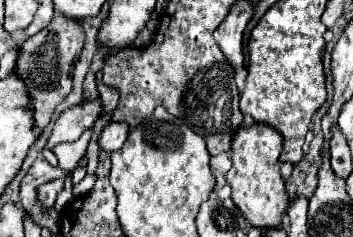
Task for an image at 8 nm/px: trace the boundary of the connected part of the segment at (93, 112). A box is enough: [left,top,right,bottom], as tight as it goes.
[45,100,101,150]

